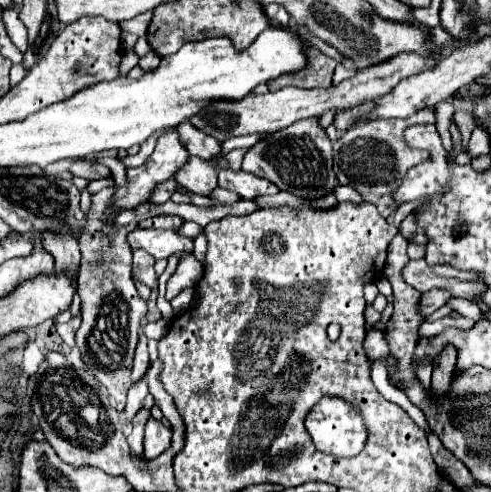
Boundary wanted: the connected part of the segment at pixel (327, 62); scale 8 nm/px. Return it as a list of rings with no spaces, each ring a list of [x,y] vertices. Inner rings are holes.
[[[313,48],[313,54],[309,56],[313,58],[313,62],[309,62],[309,66],[297,74],[285,74],[281,78],[275,78],[273,82],[269,82],[269,90],[281,90],[285,86],[297,86],[297,88],[329,88],[331,86],[331,78],[333,78],[333,70],[337,66],[337,62],[329,56],[325,56],[323,52],[319,52],[317,48]]]

